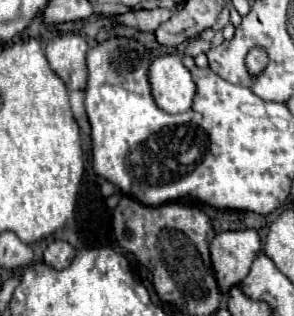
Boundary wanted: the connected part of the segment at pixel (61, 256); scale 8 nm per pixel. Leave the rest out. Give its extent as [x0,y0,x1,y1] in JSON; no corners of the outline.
[44,240,74,270]

